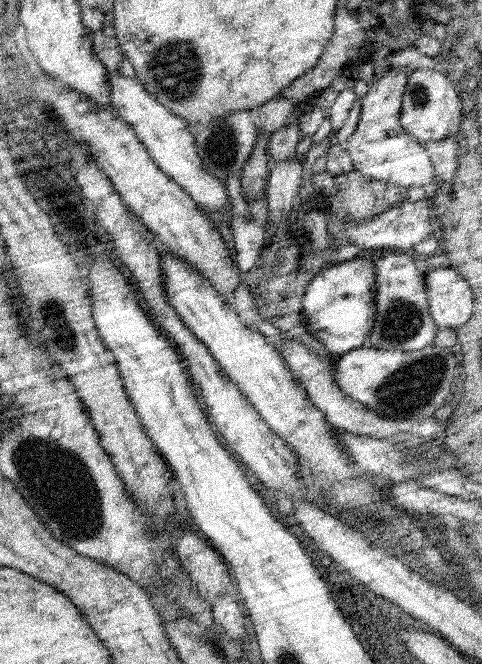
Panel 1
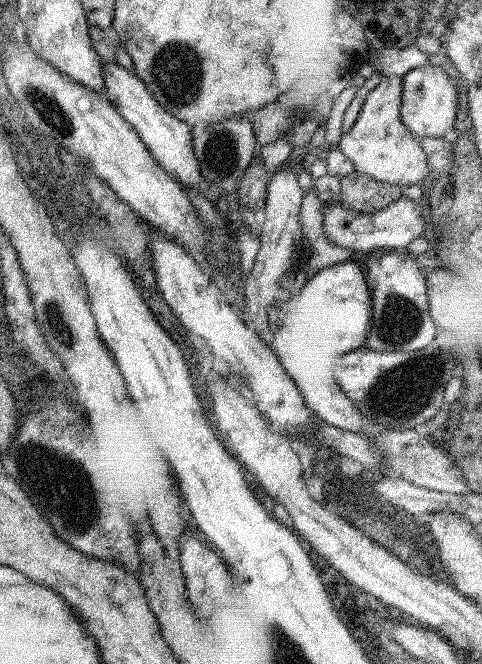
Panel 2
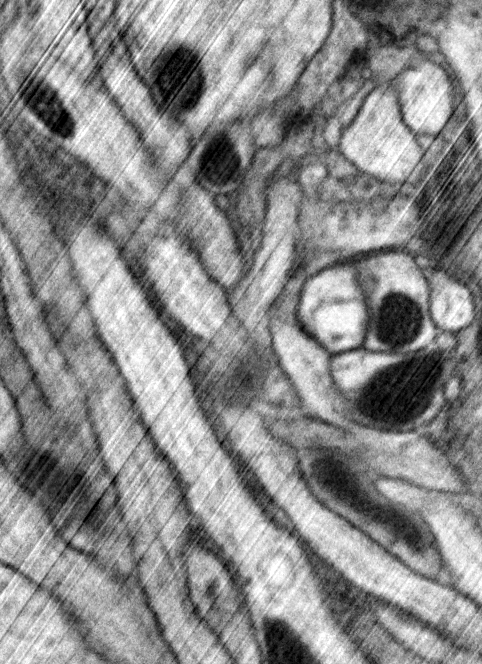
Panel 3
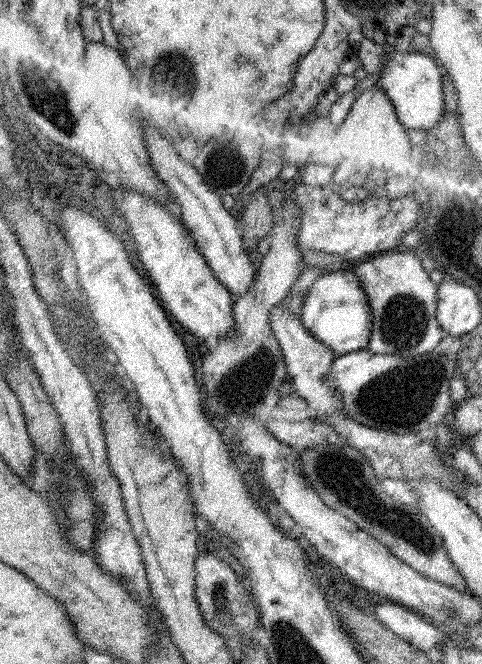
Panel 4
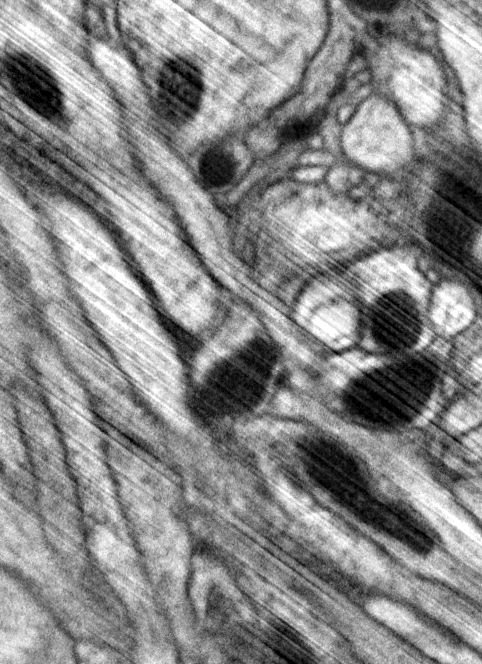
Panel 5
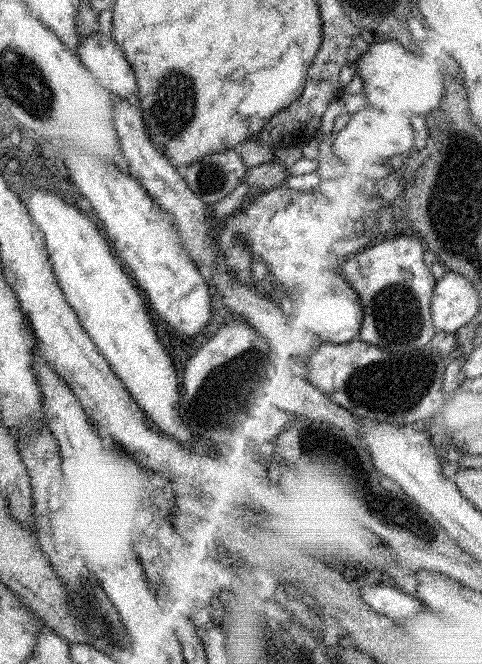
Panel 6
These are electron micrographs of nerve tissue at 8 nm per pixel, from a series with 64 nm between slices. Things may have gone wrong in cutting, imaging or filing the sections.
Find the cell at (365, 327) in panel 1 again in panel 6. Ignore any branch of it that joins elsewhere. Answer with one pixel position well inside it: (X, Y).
(325, 305)

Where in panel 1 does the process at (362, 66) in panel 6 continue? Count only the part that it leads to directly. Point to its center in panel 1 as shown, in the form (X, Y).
(431, 110)

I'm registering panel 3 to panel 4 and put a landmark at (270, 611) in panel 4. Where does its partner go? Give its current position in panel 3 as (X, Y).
(264, 609)

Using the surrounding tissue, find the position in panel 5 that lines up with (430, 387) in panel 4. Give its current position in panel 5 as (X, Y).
(424, 385)

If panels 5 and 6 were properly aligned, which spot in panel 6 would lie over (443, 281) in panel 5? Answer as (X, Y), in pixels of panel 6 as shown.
(447, 273)

